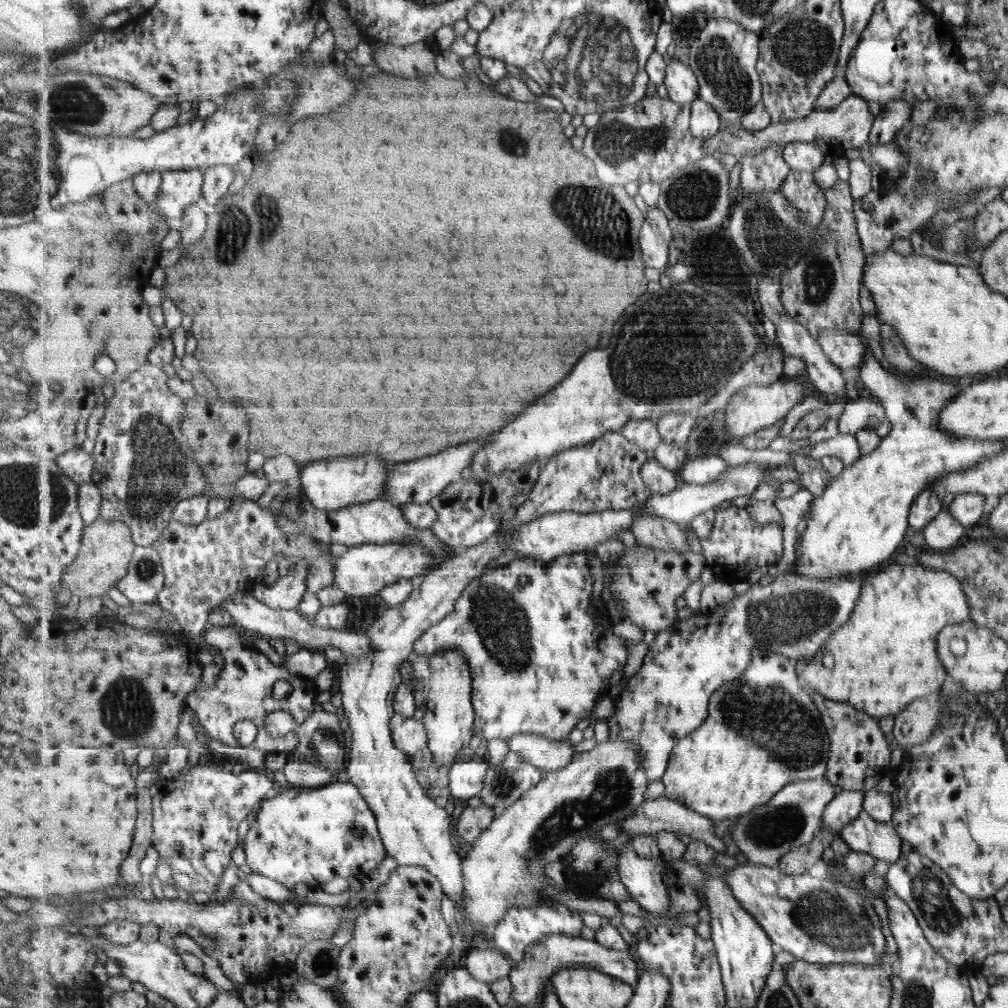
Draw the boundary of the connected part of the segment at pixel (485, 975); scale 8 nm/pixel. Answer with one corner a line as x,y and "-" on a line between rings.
471,946
466,952
463,966
480,981
492,983
509,973
514,968
513,961
494,947

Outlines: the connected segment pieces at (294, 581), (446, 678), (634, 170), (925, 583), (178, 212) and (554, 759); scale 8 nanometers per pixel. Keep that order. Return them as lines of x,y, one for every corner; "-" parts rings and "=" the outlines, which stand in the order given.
304,562
290,567
289,573
278,577
272,585
257,581
250,591
261,602
275,610
295,610
300,608
301,601
308,593
307,577
311,562
=
444,648
437,654
430,657
414,658
413,680
416,685
413,692
419,710
424,712
423,722
428,732
428,747
434,756
434,761
440,766
454,764
458,760
458,754
467,744
471,742
474,735
475,709
472,703
473,698
473,678
464,654
460,650
=
668,96
645,97
633,106
607,111
600,116
595,128
589,130
584,153
599,166
599,178
607,184
652,181
661,184
681,168
715,154
715,150
709,152
707,139
691,132
691,117
690,103
677,103
=
891,562
866,576
862,596
850,620
826,642
823,653
833,656
833,668
826,668
819,658
815,658
813,662
799,666
799,676
811,690
821,692
835,702
849,702
857,710
876,718
887,714
896,715
913,698
937,693
949,682
946,670
940,658
937,658
938,654
935,654
935,640
943,626
964,622
969,616
962,583
954,575
945,571
921,569
918,565
897,565
=
200,169
165,171
157,197
157,214
163,218
182,218
185,211
203,198
205,177
=
521,733
508,741
510,750
518,752
525,762
547,773
557,772
573,762
576,750
569,740
555,741
538,735

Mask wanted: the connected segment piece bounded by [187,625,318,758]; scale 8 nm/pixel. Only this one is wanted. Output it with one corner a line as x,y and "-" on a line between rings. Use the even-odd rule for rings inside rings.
237,626
210,627
204,634
205,642
214,646
224,657
221,678
213,686
201,685
190,692
187,704
193,710
193,716
198,719
199,725
205,729
208,739
220,741
221,744
235,747
239,746
235,739
235,722
249,719
257,725
259,730
248,748
266,750
267,752
284,752
289,758
295,758
295,751
299,744
297,729
286,734
285,737
275,738
267,730
267,718
272,712
287,710
294,715
295,722
300,726
311,713
316,711
315,697
318,693
317,682
309,677
300,677
291,674
285,667
275,666
267,654
253,648
248,648
241,641
241,630
-
279,680
288,681
292,691
284,699
275,698
275,686

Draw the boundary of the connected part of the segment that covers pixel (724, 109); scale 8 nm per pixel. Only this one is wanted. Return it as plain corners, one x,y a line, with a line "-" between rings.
713,17
691,48
691,68
699,76
700,99
712,104
726,122
741,122
762,100
762,78
757,68
761,40
740,22

